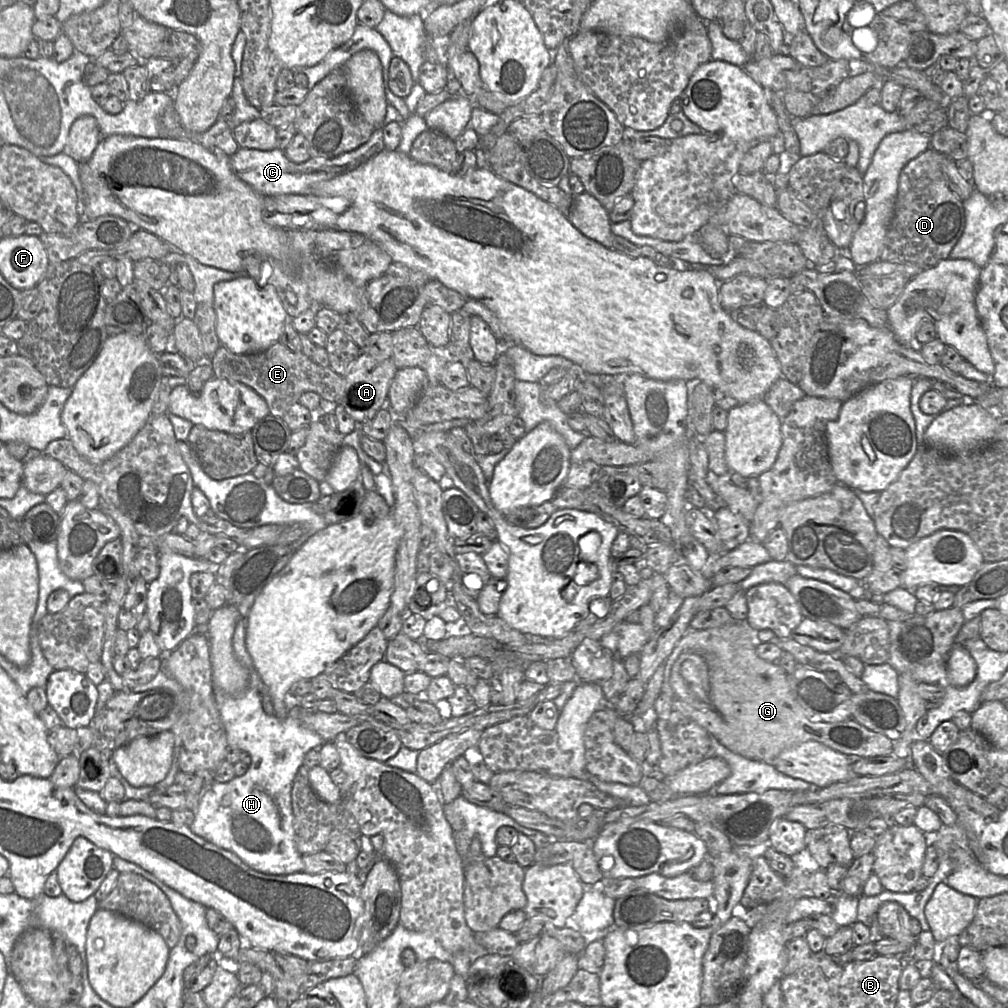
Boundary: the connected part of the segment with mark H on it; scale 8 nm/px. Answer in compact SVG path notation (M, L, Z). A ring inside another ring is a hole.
M215 688L215 698L224 724L229 746L237 747L251 758L248 771L227 783L214 783L205 789L195 808L195 817L189 826L196 835L237 855L252 869L273 875L289 875L303 872L302 856L295 844L291 789L293 779L303 765L305 755L320 748L325 742L316 733L303 728L289 714L284 719L267 715L261 705L257 688L248 688L237 696L231 696Z

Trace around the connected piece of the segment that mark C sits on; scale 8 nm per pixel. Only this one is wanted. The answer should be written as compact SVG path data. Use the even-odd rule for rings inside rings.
M376 128L365 144L332 159L311 157L308 161L297 164L279 148L270 151L239 148L231 157L230 164L239 178L262 196L273 197L289 193L309 194L310 189L316 184L358 168L385 149L383 130Z

